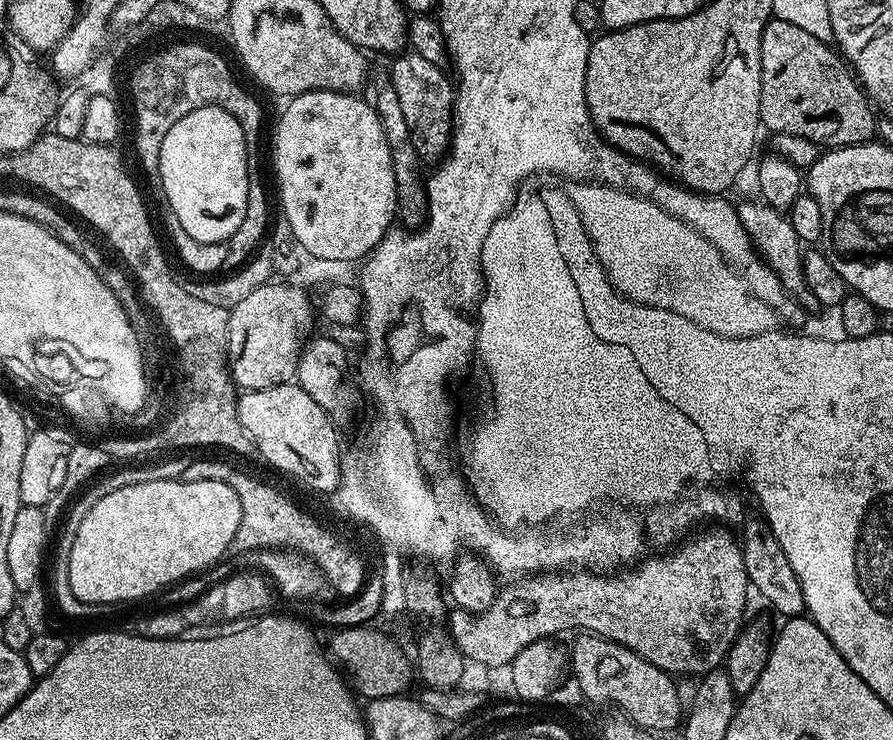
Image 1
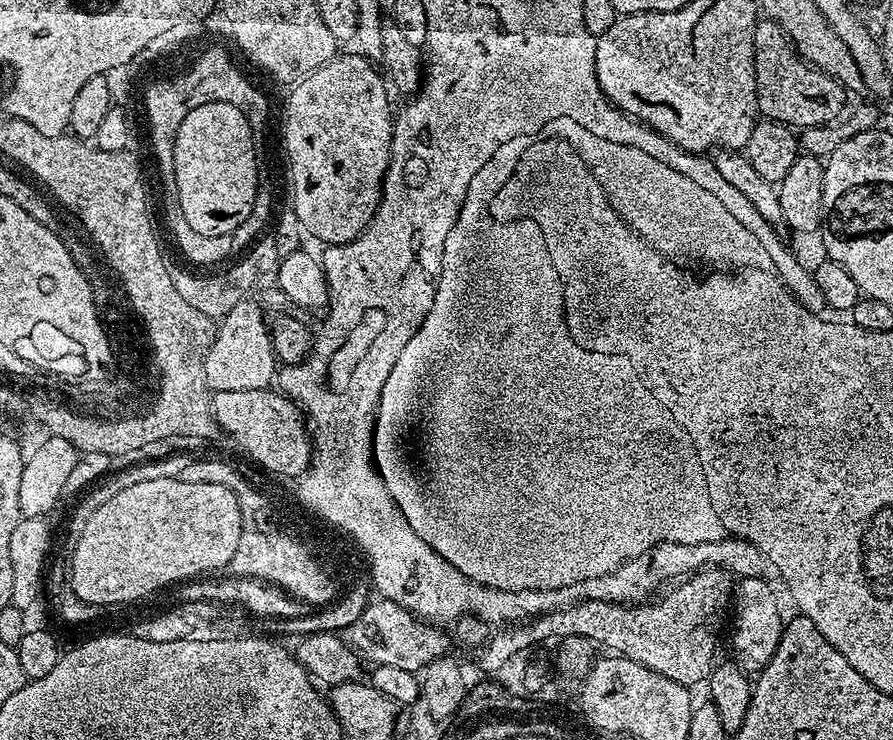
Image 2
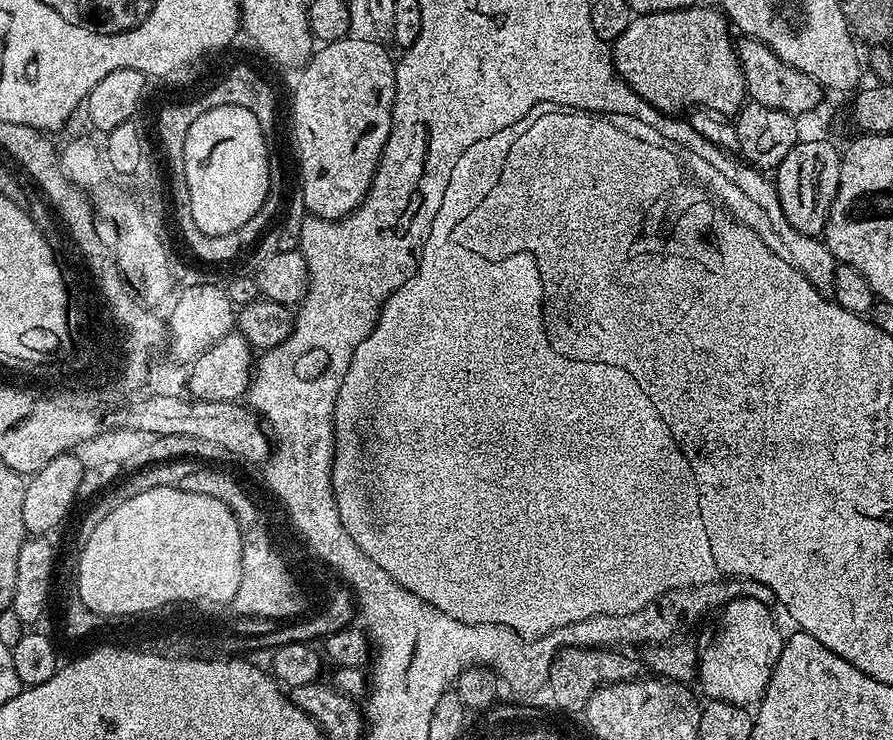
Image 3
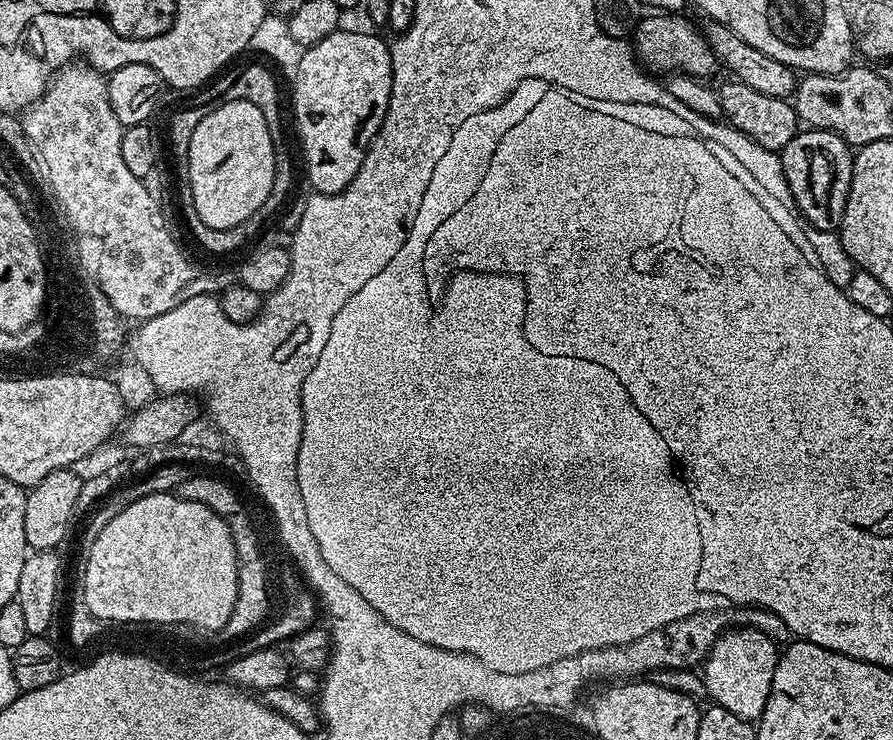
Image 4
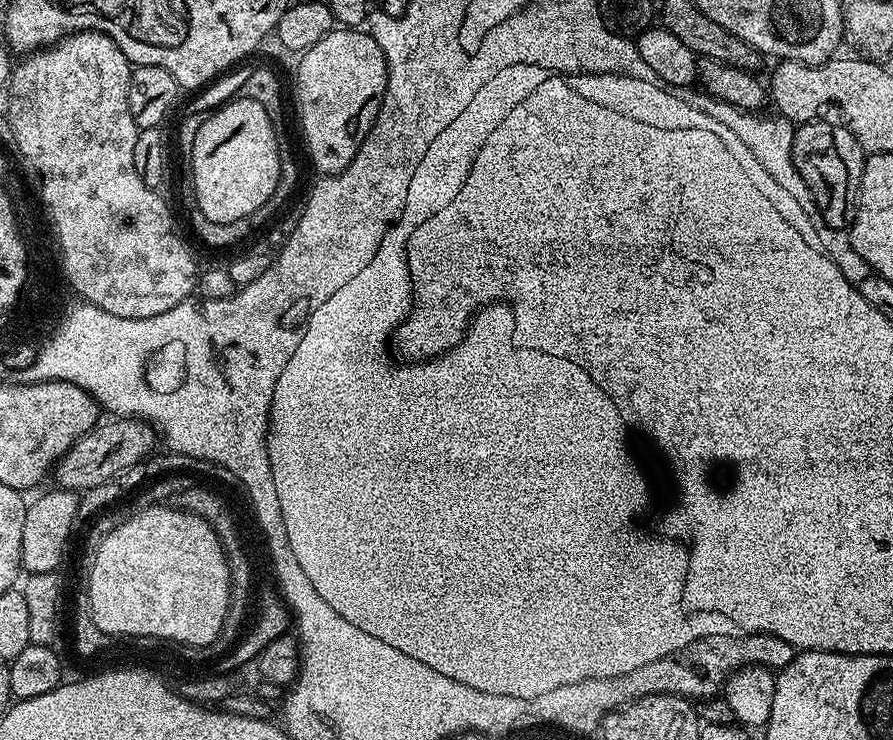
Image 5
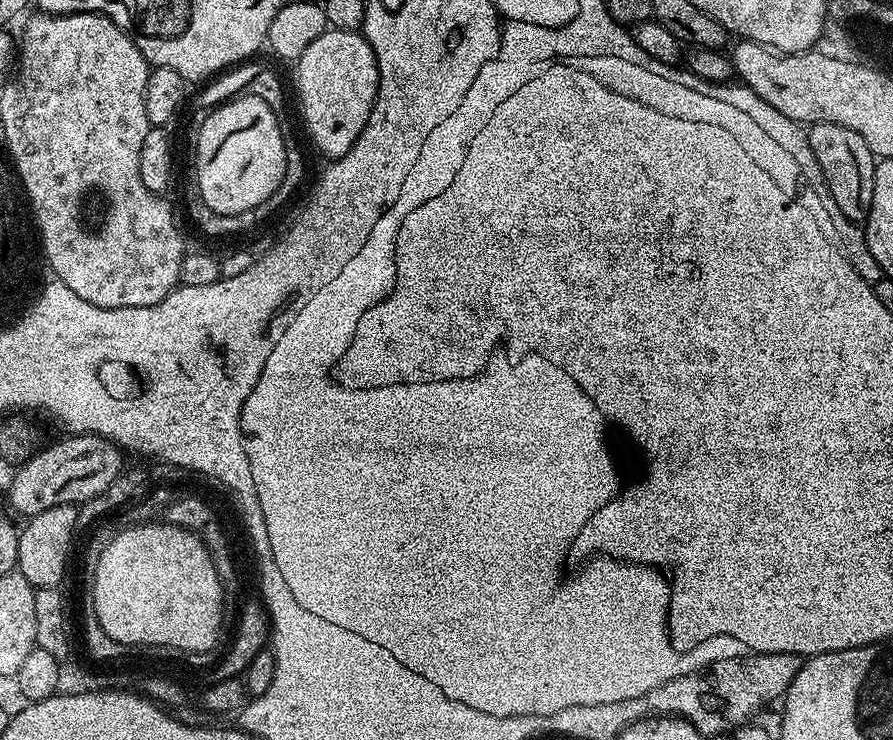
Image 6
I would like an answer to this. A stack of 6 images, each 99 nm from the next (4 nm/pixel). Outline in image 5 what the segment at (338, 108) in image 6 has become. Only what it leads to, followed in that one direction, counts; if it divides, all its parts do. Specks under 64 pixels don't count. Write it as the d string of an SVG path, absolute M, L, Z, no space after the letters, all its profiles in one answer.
M336 26L330 34L326 34L326 38L322 38L322 42L314 42L314 46L299 53L298 60L300 65L296 68L296 108L300 111L300 128L308 143L308 156L317 168L317 173L336 176L346 170L350 162L354 162L354 154L358 154L366 134L370 134L374 126L374 118L382 106L388 85L386 58L378 42L374 42L371 31Z

